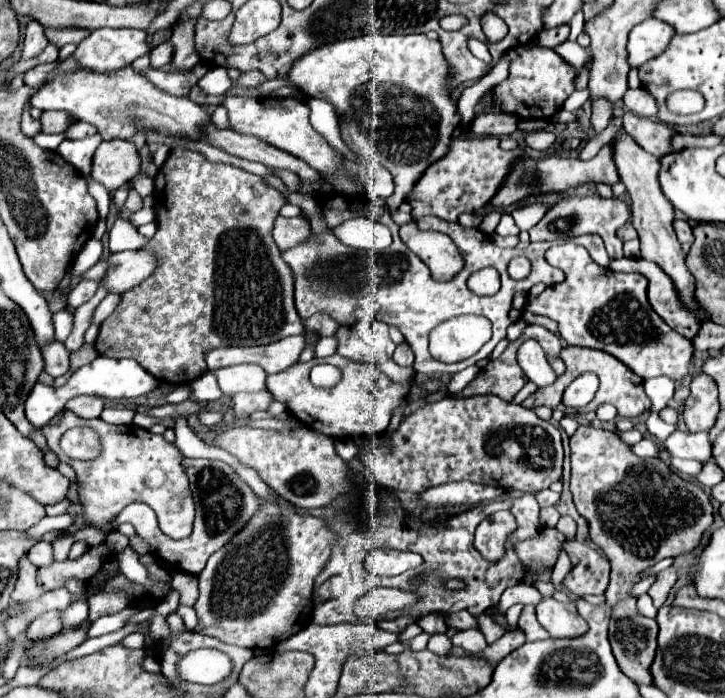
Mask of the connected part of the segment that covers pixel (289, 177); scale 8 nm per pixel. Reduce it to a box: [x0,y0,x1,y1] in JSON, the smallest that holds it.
[273,170,299,192]

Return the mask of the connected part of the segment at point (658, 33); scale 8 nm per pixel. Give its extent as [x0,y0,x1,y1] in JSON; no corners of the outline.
[627,18,675,68]

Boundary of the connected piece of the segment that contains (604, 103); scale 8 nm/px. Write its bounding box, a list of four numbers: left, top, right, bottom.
[591,98,613,135]

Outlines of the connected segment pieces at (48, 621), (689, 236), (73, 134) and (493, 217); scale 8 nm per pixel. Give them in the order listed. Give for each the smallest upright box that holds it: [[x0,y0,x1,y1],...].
[[27,610,63,642],[673,219,694,244],[67,122,97,138],[479,212,501,232]]

